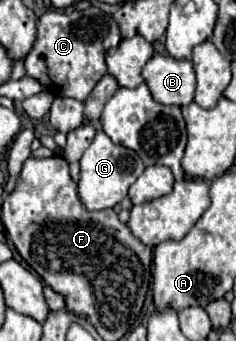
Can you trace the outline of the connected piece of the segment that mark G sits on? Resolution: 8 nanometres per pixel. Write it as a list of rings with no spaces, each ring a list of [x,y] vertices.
[[[97,131],[93,143],[81,157],[81,177],[79,177],[79,197],[83,205],[89,211],[99,211],[99,209],[111,209],[113,205],[121,203],[123,197],[127,195],[127,189],[135,179],[143,173],[145,165],[133,153],[133,149],[125,149],[123,145],[113,145],[111,139],[103,133]]]

